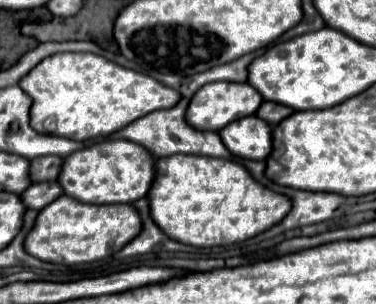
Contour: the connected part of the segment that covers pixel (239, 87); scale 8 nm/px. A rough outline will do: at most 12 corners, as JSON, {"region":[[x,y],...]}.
{"region":[[207,83],[187,123],[219,131],[253,115],[263,97],[249,83]]}

